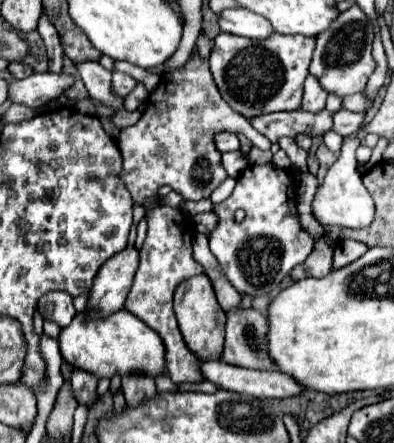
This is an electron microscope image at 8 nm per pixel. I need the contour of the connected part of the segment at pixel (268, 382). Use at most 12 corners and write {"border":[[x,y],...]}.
{"border":[[202,361],[202,377],[256,399],[284,399],[302,387],[280,371]]}

